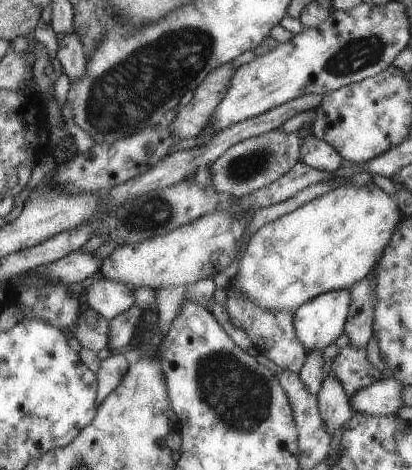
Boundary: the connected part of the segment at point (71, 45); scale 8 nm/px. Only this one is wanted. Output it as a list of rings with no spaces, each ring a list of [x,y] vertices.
[[[74,32],[57,39],[56,57],[68,80],[78,81],[85,72],[86,54]]]

